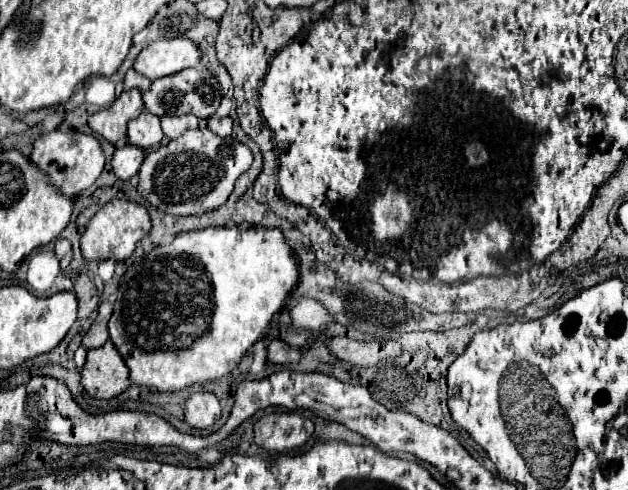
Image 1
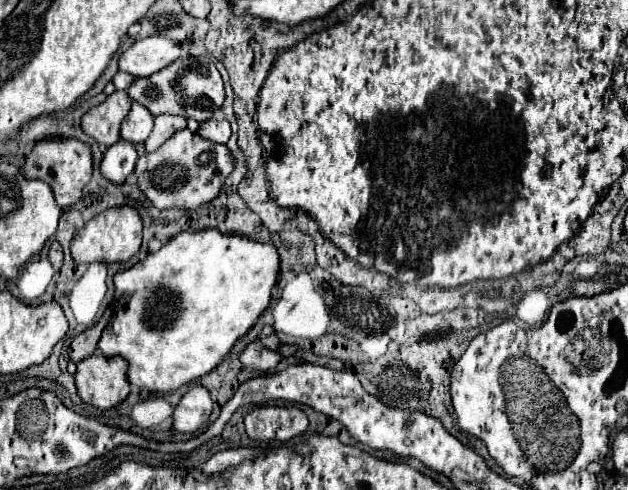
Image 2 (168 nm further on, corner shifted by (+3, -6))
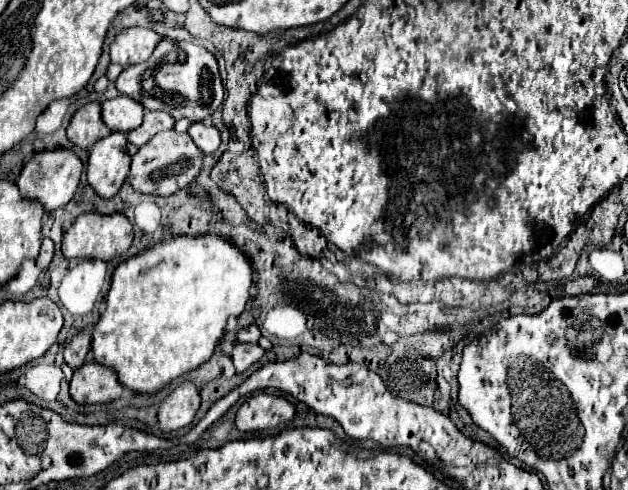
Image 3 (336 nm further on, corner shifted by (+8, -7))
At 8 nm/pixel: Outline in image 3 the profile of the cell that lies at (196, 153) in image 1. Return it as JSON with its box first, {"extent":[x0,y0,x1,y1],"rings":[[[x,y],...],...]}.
{"extent":[128,130,204,196],"rings":[[[166,130],[156,134],[146,146],[142,146],[132,156],[132,166],[128,172],[128,182],[134,190],[142,194],[154,194],[154,196],[174,196],[182,188],[188,188],[202,170],[204,154],[196,144],[190,140],[190,136],[178,134],[176,130]]]}

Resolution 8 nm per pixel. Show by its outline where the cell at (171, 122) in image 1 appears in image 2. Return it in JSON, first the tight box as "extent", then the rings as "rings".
{"extent":[145,115,187,153],"rings":[[[157,115],[155,117],[155,127],[151,131],[151,135],[145,141],[145,149],[151,153],[155,151],[161,143],[165,143],[165,139],[169,139],[169,135],[173,135],[173,131],[181,131],[187,127],[187,119],[179,117],[179,115]]]}

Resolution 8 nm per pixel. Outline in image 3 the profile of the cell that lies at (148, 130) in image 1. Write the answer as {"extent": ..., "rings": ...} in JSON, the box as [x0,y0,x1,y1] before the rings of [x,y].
{"extent":[102,96,144,132],"rings":[[[118,96],[102,102],[102,120],[112,132],[130,132],[138,128],[144,118],[144,108],[140,102],[128,96]]]}

